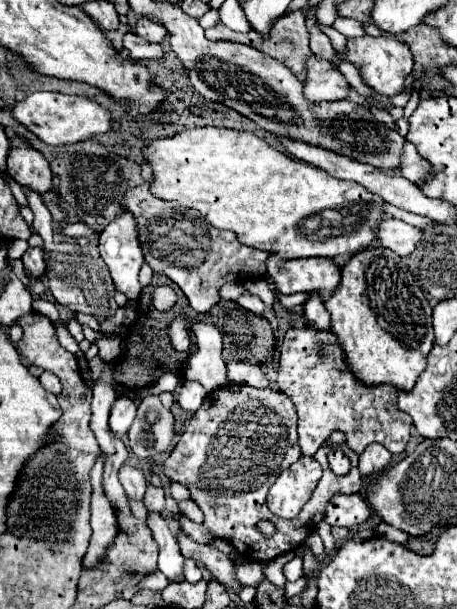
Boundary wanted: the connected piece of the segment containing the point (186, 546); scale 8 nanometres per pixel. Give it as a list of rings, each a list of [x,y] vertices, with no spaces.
[[[180,529],[176,531],[176,541],[180,545],[180,553],[184,557],[192,557],[192,559],[198,559],[204,569],[216,579],[220,581],[222,585],[226,585],[228,589],[232,589],[234,593],[238,593],[238,589],[242,587],[240,583],[234,581],[234,561],[230,557],[226,557],[224,553],[220,553],[216,547],[210,547],[210,545],[202,545],[202,543],[196,543],[192,541],[186,533],[182,533]]]

